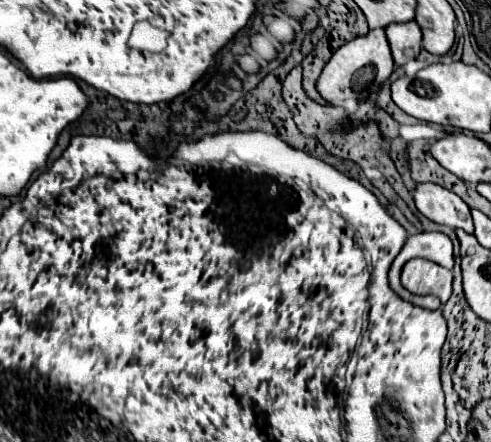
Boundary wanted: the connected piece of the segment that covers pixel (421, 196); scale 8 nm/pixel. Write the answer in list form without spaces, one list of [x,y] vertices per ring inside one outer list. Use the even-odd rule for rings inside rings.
[[[418,184],[414,190],[416,208],[436,224],[450,228],[462,228],[468,234],[474,234],[474,222],[468,204],[454,192],[438,184]]]

